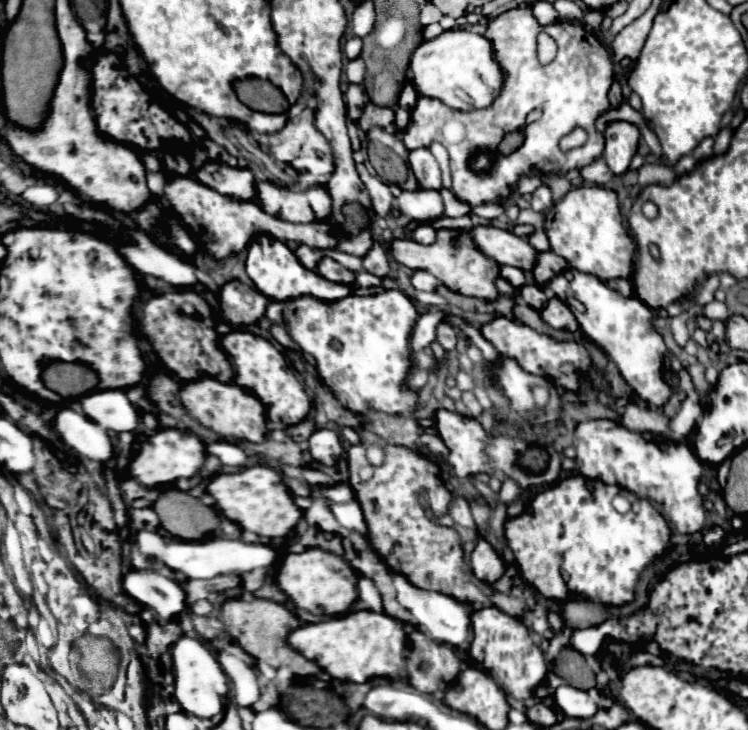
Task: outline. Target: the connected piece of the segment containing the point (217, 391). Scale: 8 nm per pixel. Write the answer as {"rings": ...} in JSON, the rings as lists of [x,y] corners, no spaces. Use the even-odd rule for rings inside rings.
{"rings":[[[210,376],[198,378],[198,380],[182,384],[178,392],[178,400],[192,418],[196,418],[202,426],[214,430],[222,438],[238,438],[238,440],[248,440],[248,442],[264,440],[266,416],[264,416],[262,402],[252,392],[238,388],[238,384],[232,384],[232,382],[224,384]]]}

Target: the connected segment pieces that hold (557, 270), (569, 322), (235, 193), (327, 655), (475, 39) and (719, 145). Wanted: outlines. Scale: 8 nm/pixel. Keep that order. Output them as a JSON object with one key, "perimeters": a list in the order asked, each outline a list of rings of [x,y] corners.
{"perimeters":[[[[540,252],[538,254],[538,262],[536,262],[536,268],[534,268],[534,278],[536,278],[536,284],[538,286],[544,286],[546,282],[550,282],[554,276],[562,274],[564,270],[568,268],[568,262],[554,254],[554,252]]],[[[552,298],[546,304],[546,308],[540,312],[540,316],[552,328],[562,328],[562,330],[570,330],[570,332],[578,330],[578,322],[574,320],[574,314],[570,312],[570,308],[566,308],[566,302],[562,302],[558,298]]],[[[206,162],[198,172],[196,178],[214,188],[220,194],[232,196],[236,200],[254,200],[254,174],[244,168],[232,168],[222,162]]],[[[358,610],[316,624],[308,624],[292,630],[288,636],[288,644],[304,658],[316,662],[330,678],[342,682],[366,682],[374,676],[406,676],[406,660],[402,654],[406,646],[406,632],[402,622],[388,614]]],[[[448,30],[440,36],[422,42],[410,60],[408,76],[420,96],[436,98],[454,110],[470,110],[470,108],[488,108],[498,96],[504,74],[494,60],[490,42],[468,30]]],[[[730,126],[722,128],[722,130],[718,132],[718,136],[716,136],[714,154],[724,154],[724,152],[728,150],[728,146],[730,146],[730,138],[732,138],[732,128],[730,128]]]]}

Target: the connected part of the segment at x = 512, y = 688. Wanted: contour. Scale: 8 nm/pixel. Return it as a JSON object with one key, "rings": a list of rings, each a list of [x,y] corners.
{"rings":[[[490,606],[476,610],[472,614],[474,640],[470,646],[470,656],[482,664],[482,668],[496,680],[496,684],[516,700],[526,700],[532,696],[534,688],[544,680],[548,666],[542,650],[532,642],[528,628],[512,616],[506,616],[502,610]]]}

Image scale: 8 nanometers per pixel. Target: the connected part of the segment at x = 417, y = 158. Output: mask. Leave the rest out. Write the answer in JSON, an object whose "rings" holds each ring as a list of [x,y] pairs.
{"rings":[[[416,148],[410,150],[410,168],[416,174],[420,188],[424,190],[440,190],[442,180],[440,180],[440,168],[436,158],[428,148]]]}

